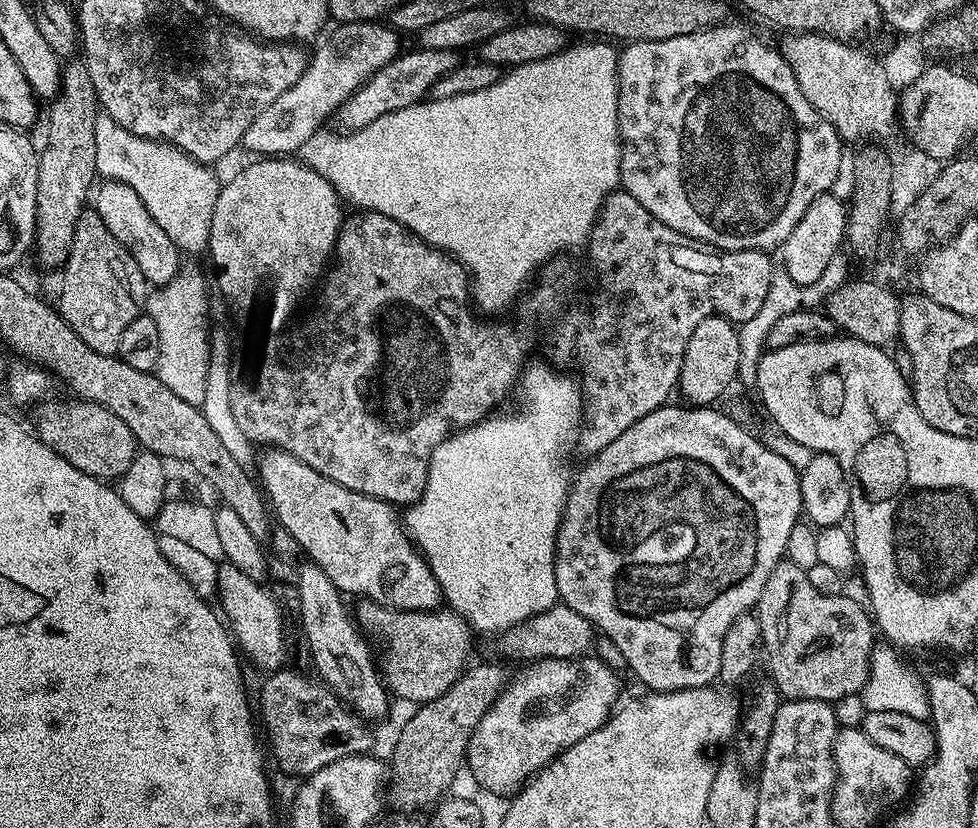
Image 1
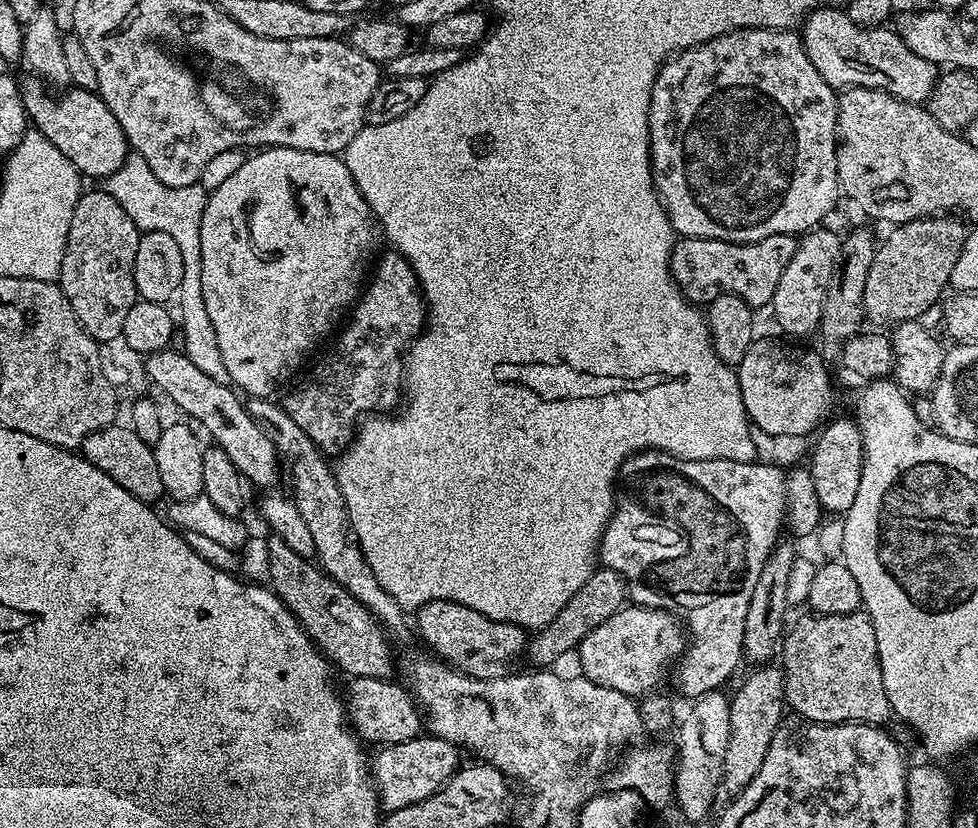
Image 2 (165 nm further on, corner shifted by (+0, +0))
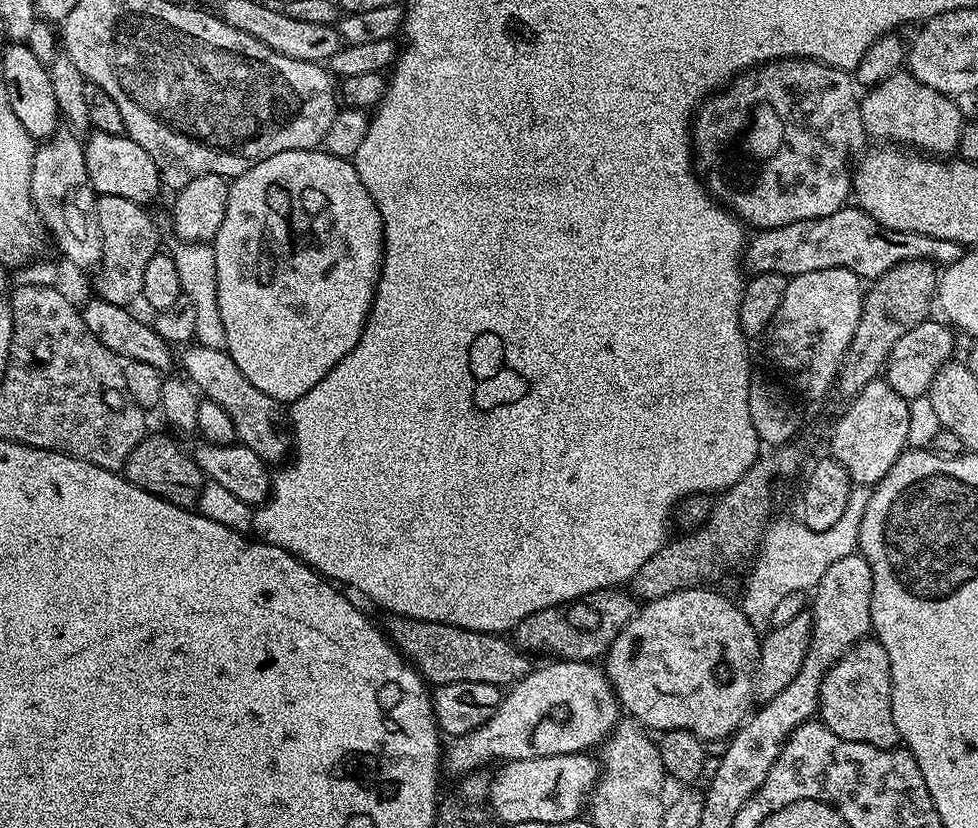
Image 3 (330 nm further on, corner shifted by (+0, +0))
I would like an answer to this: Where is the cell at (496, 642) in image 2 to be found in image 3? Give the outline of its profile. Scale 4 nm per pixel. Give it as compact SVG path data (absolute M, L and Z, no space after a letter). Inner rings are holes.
M623 587L603 588L597 592L586 594L581 600L571 600L558 606L550 606L530 614L514 629L514 643L517 648L529 654L541 652L544 658L559 658L562 660L599 661L608 655L608 648L618 638L620 631L628 625L630 618L634 618L638 611L638 601L631 591Z

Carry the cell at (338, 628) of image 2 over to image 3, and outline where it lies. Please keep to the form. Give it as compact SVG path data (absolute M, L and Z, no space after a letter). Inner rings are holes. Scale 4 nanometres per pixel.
M409 616L389 619L386 632L400 655L424 677L429 685L450 682L486 682L511 686L526 678L534 667L533 657L517 648L511 639L490 632L475 632L442 622L415 620Z

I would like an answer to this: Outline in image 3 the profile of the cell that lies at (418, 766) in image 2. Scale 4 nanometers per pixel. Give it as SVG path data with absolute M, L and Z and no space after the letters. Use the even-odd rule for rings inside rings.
M553 659L533 667L526 678L507 689L495 714L478 730L462 734L443 749L442 768L455 778L487 769L491 760L507 762L539 756L584 754L604 743L621 719L616 691L599 663Z

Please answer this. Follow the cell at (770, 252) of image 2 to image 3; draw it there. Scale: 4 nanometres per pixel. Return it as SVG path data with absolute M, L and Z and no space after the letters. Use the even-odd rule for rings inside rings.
M845 206L834 214L826 214L822 218L790 222L786 226L766 228L755 233L756 237L747 241L744 249L743 267L749 273L782 274L789 278L798 274L810 274L810 270L826 270L827 268L845 268L855 276L871 282L886 274L894 266L907 260L930 260L937 266L953 264L960 257L961 245L949 240L930 238L926 234L914 234L902 230L890 230L882 226L870 214L866 214L859 206Z

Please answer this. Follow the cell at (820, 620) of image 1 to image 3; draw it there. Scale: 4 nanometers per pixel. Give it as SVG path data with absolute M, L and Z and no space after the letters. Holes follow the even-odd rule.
M861 640L824 675L818 720L838 734L838 738L846 738L850 742L866 742L879 748L894 748L901 743L892 713L890 658L879 640Z

